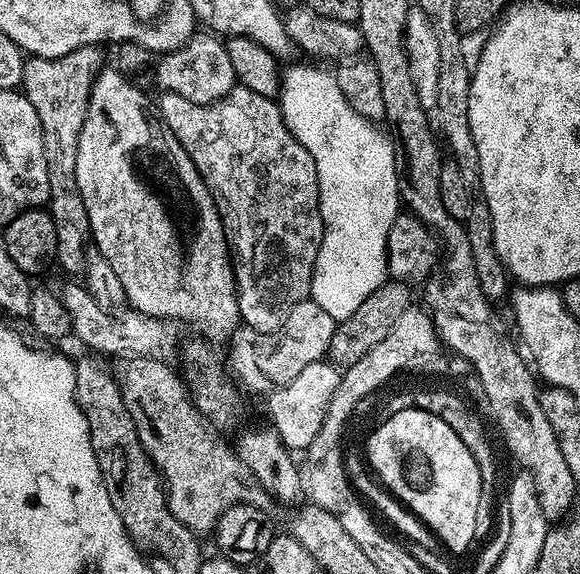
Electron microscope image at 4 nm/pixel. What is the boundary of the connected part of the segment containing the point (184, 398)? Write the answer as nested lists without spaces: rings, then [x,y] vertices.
[[[129,357],[123,362],[124,370],[118,373],[122,399],[126,403],[126,411],[130,411],[130,419],[134,419],[134,427],[138,431],[138,439],[148,453],[148,458],[156,464],[160,471],[162,484],[168,498],[168,509],[197,535],[211,534],[215,530],[218,519],[230,507],[235,505],[253,505],[267,510],[273,504],[272,496],[258,483],[258,479],[242,463],[231,444],[219,445],[213,426],[198,411],[192,401],[192,394],[185,378],[180,377],[171,368],[169,362],[159,361],[153,357]]]

